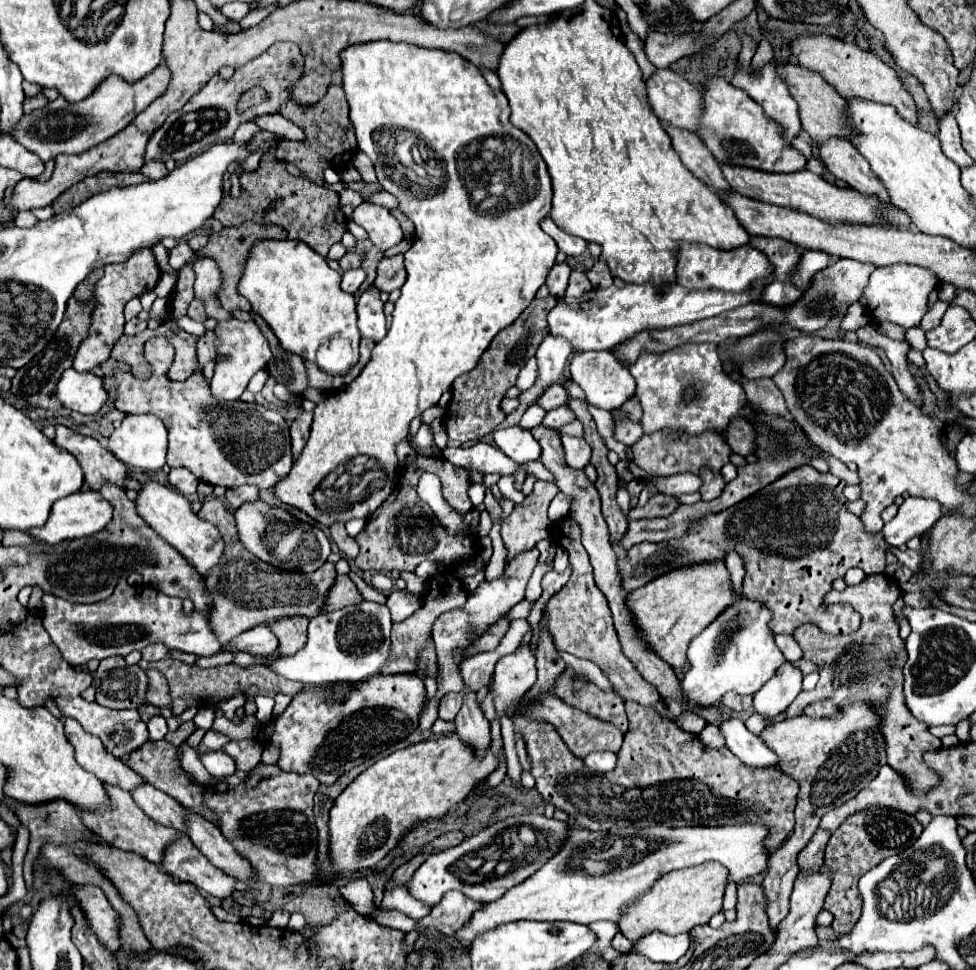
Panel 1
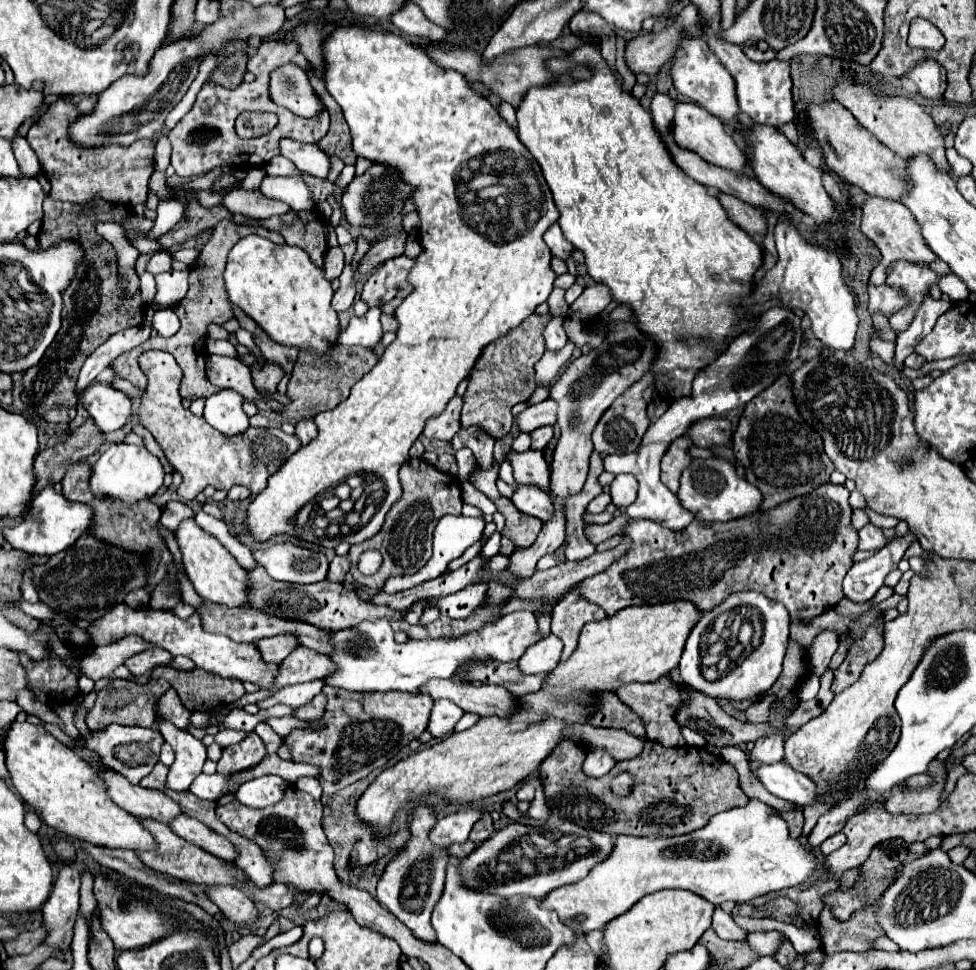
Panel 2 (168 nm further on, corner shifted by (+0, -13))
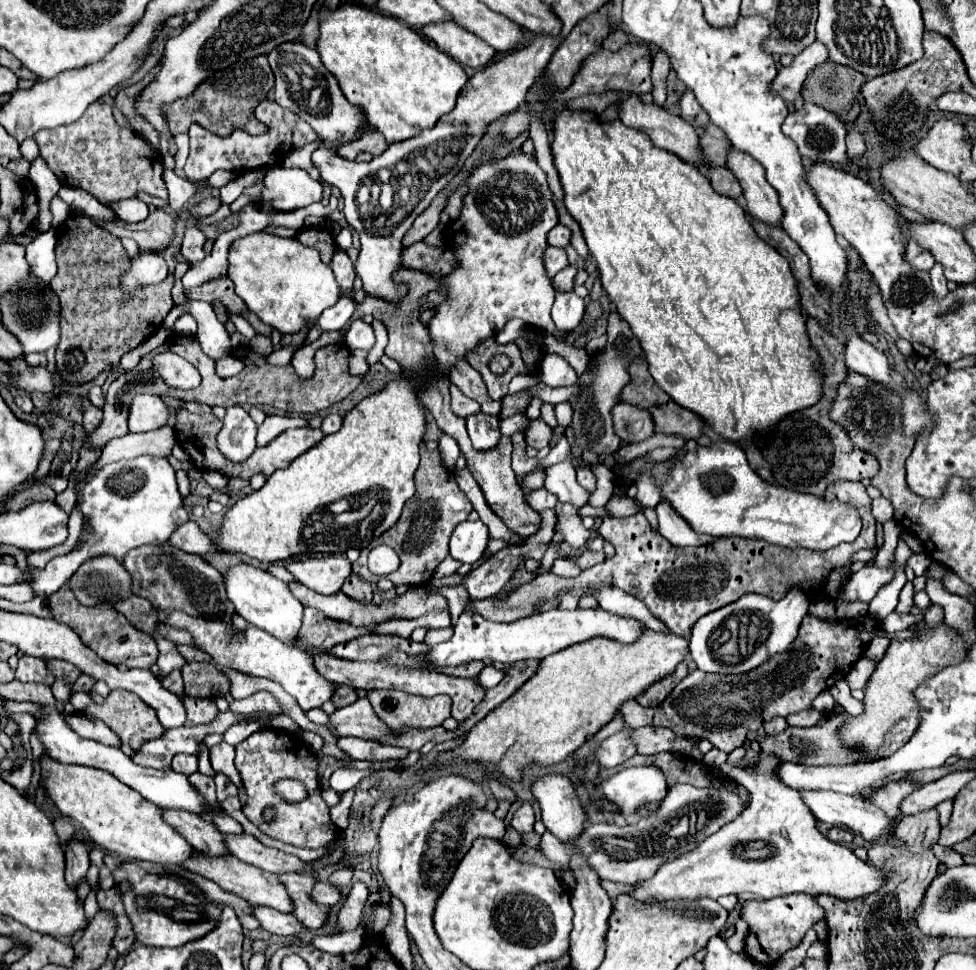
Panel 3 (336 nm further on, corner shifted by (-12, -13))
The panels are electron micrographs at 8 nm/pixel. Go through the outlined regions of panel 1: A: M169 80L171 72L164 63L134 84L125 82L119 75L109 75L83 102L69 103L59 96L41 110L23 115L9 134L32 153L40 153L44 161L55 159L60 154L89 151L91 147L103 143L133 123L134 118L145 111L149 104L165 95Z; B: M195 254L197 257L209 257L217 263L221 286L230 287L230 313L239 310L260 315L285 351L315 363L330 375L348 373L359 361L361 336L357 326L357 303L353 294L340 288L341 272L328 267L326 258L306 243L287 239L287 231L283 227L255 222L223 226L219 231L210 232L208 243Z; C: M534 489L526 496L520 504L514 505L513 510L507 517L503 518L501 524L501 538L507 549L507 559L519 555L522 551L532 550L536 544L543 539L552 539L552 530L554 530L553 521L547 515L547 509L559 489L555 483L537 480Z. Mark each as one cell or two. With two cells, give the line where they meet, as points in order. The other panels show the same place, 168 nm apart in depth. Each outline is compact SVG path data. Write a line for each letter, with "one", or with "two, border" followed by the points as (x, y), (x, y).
A: one
B: two, border (286, 239), (257, 239), (247, 252), (236, 289), (250, 303), (251, 311)
C: one

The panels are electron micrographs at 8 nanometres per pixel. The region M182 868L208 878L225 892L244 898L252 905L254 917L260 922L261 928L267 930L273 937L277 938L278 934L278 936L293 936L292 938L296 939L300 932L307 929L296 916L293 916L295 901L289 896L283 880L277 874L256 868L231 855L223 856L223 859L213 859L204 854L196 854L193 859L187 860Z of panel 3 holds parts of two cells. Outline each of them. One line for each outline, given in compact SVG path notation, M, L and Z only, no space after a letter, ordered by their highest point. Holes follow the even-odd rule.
M196 854L193 859L187 860L182 868L208 878L208 880L218 884L225 892L241 896L252 907L268 907L279 912L294 913L295 901L289 896L279 875L271 874L271 872L256 868L247 862L242 862L235 856L226 855L223 856L223 859L213 859L213 857L204 854Z
M253 907L254 917L260 922L261 928L271 933L273 937L278 936L293 936L293 939L298 937L298 934L307 928L304 924L293 916L293 913L285 913L274 910L268 907Z

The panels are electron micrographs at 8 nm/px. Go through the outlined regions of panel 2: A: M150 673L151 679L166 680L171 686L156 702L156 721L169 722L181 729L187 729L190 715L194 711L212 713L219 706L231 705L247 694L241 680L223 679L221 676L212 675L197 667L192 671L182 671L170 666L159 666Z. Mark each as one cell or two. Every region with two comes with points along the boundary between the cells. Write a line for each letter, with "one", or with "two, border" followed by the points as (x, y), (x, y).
A: two, border (171, 688), (175, 689), (180, 702), (192, 712)

